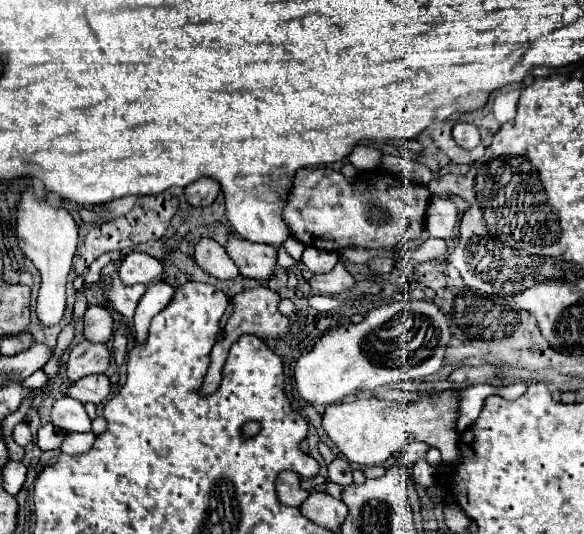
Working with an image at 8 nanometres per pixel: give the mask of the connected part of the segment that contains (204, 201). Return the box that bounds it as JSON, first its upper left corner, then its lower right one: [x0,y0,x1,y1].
[186,178,220,206]

